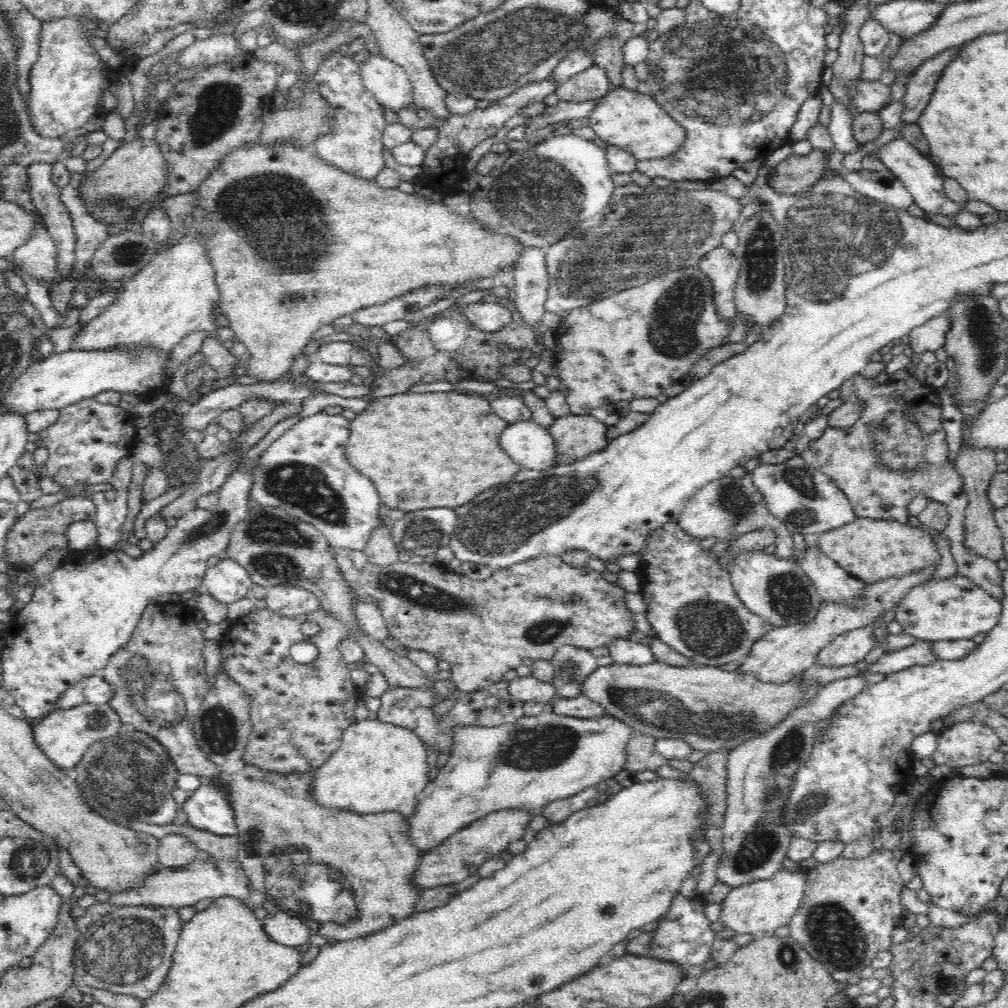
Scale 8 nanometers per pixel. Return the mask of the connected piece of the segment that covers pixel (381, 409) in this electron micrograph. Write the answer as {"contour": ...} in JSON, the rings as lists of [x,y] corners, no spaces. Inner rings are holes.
{"contour":[[[409,390],[392,396],[373,399],[365,412],[350,421],[344,452],[346,460],[362,476],[372,478],[378,488],[382,503],[390,509],[412,512],[431,508],[456,508],[482,490],[510,482],[520,472],[514,460],[498,446],[498,434],[502,434],[509,422],[499,418],[487,400],[477,394],[457,390],[448,392],[411,393]]]}

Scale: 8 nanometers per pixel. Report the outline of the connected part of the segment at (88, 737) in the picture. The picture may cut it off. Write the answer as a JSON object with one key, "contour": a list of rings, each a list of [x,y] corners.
{"contour":[[[84,702],[66,710],[55,708],[52,713],[33,723],[34,741],[50,761],[68,770],[74,768],[97,742],[116,737],[120,733],[122,723],[116,709],[109,703]]]}

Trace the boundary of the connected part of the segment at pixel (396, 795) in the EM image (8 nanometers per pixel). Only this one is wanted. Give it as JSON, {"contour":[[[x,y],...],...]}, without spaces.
{"contour":[[[357,720],[345,730],[342,745],[326,763],[314,769],[314,795],[326,807],[340,807],[362,814],[397,812],[409,817],[418,794],[428,784],[429,748],[412,727]]]}

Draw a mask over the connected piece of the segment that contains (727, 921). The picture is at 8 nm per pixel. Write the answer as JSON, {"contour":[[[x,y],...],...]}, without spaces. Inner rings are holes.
{"contour":[[[782,868],[771,879],[754,881],[740,887],[733,887],[732,891],[721,903],[721,914],[718,921],[724,928],[732,928],[737,934],[754,932],[771,932],[789,924],[801,905],[804,891],[806,891],[806,870],[796,872]]]}

